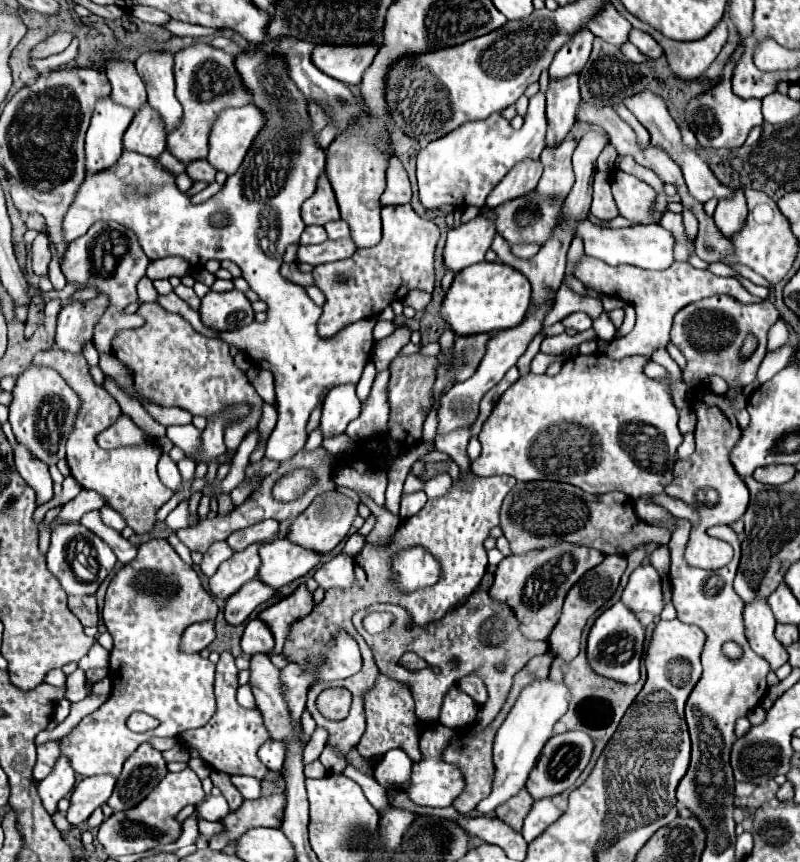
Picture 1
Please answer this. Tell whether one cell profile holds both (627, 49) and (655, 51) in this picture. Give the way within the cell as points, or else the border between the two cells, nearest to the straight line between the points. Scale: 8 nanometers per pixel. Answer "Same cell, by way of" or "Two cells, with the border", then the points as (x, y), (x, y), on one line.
Two cells, with the border (628, 40), (629, 42), (633, 43), (641, 51), (641, 54), (644, 54), (648, 60)

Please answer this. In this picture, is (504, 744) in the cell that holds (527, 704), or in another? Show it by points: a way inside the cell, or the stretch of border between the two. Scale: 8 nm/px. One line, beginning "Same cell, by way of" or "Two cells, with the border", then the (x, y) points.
Same cell, by way of (523, 724)

